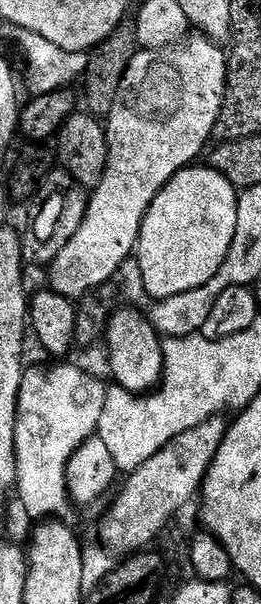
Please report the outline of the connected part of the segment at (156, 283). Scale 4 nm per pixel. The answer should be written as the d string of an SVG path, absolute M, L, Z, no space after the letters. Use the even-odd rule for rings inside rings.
M192 164L179 170L147 209L143 218L137 259L143 286L151 300L168 298L201 288L225 264L233 232L237 232L237 187L210 165Z

